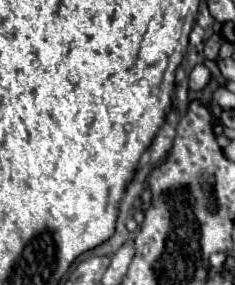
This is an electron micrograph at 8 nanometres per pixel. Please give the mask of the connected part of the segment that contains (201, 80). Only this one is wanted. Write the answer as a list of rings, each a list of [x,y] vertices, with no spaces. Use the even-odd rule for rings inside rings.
[[[197,64],[191,70],[191,74],[189,74],[189,90],[199,92],[199,90],[203,90],[207,86],[207,82],[209,82],[209,70],[207,70],[207,66]]]

